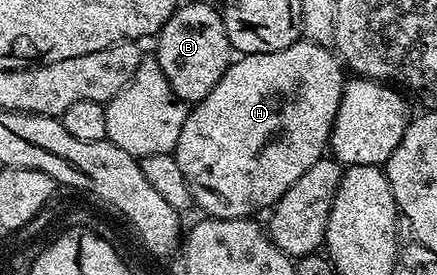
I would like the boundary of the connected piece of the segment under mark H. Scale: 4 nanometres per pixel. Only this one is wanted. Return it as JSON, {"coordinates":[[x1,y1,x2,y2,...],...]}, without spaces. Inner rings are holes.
{"coordinates":[[311,41,278,49,278,53,240,55,233,61,222,73,222,81,189,110,182,133,178,133,174,154,186,185,190,185,193,204,214,219,246,219,275,208,290,185,314,161,325,158,329,150,334,117,346,82,343,70,335,50]]}

